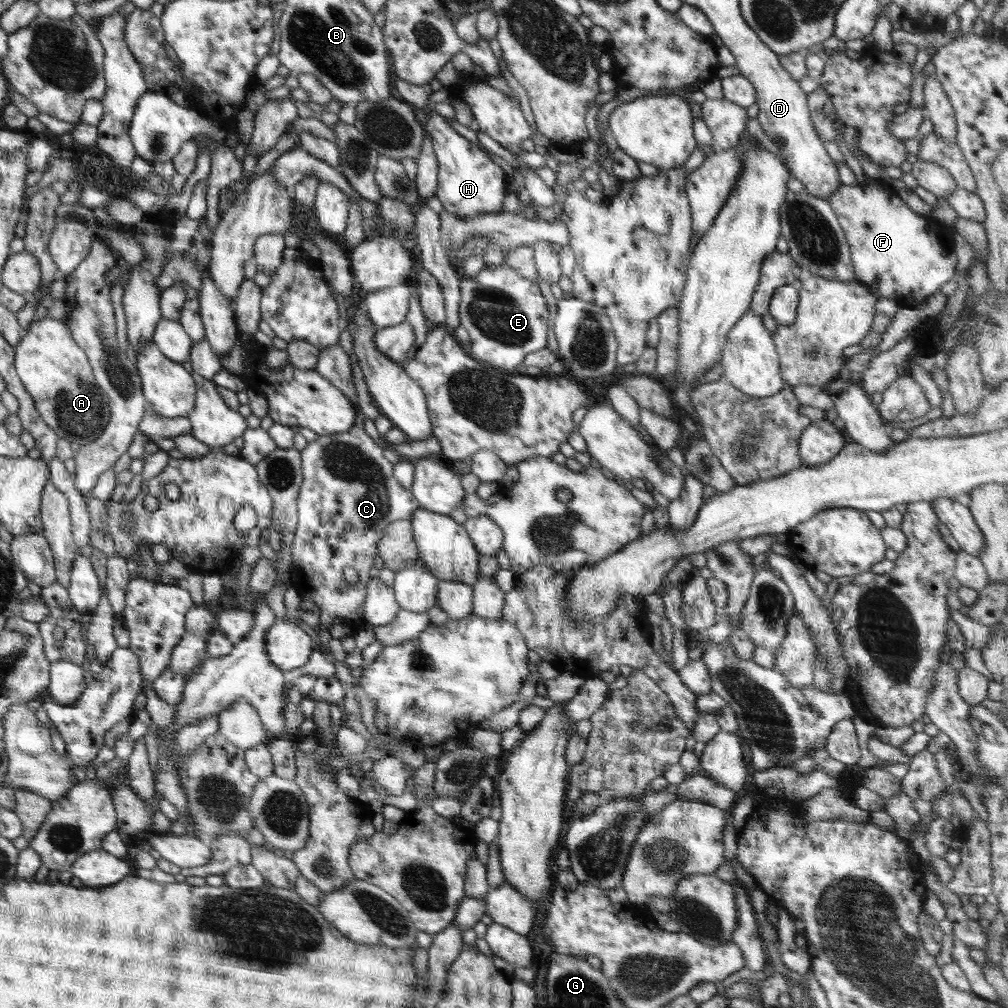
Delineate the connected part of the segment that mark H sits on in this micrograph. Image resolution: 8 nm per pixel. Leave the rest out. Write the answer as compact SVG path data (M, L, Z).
M434 110L427 111L427 121L423 125L427 137L432 140L438 169L436 196L444 209L452 215L474 217L484 213L500 213L502 203L508 193L508 176L475 144L456 132L448 120Z

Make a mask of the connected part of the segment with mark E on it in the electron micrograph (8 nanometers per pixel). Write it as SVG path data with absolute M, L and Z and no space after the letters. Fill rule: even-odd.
M486 264L477 276L463 276L460 273L461 299L459 302L459 325L466 328L470 341L467 351L475 359L514 371L528 354L547 349L548 305L536 281L528 280L511 266Z

